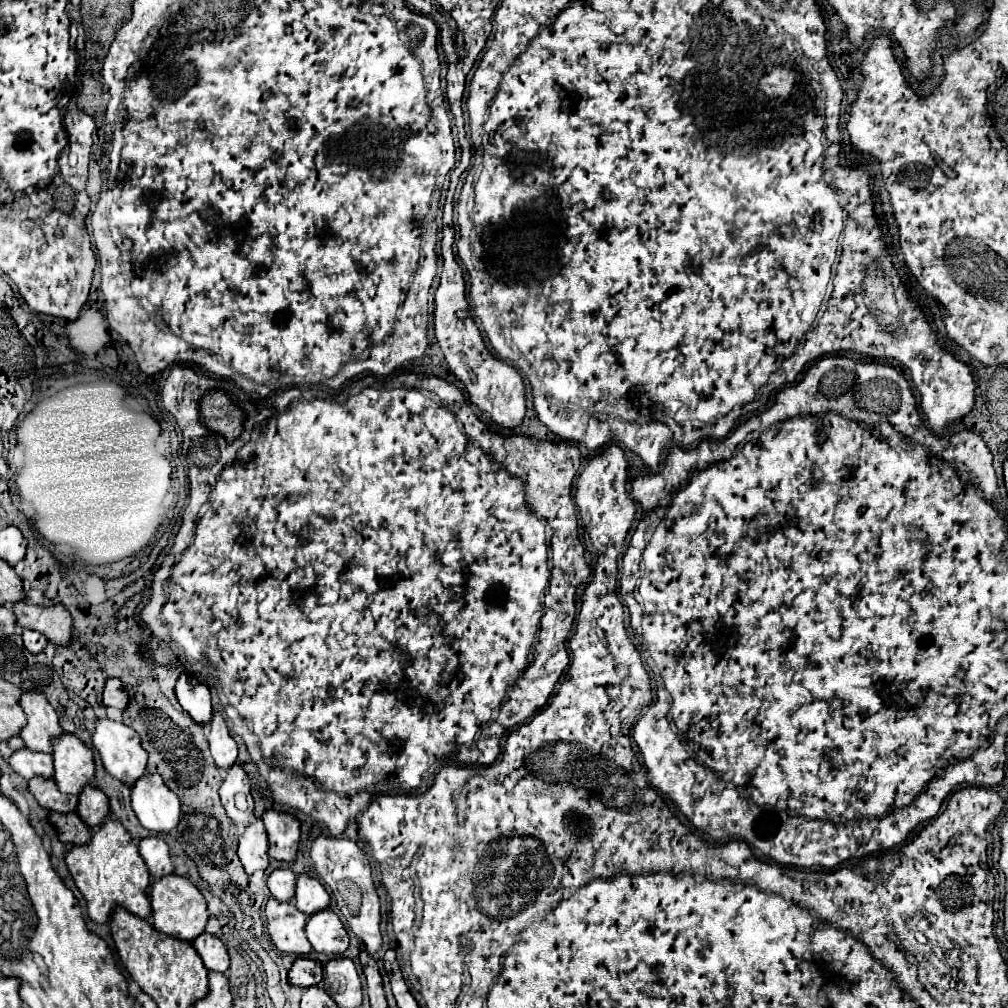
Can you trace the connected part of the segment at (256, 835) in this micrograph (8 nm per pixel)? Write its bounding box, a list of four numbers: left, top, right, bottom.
[237,820,269,876]

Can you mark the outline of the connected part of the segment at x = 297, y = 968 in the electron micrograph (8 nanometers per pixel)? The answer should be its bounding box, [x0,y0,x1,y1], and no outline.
[289,958,323,988]

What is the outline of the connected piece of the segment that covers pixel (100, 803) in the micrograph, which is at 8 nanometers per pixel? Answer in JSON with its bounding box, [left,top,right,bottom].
[77,786,109,828]

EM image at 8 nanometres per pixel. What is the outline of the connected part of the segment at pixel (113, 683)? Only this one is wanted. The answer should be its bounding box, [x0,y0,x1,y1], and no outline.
[103,678,129,710]

